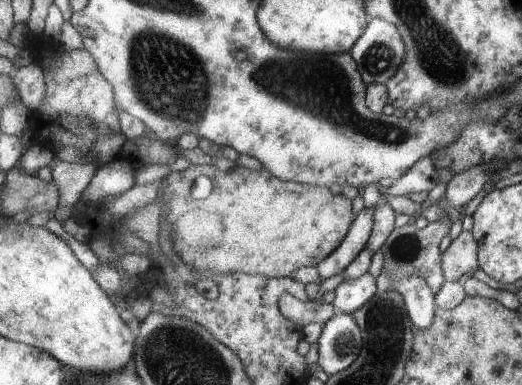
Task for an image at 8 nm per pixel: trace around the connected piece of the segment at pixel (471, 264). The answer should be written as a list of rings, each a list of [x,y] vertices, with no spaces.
[[[461,232],[443,253],[443,272],[447,281],[460,280],[462,276],[478,270],[478,242],[472,232]]]

